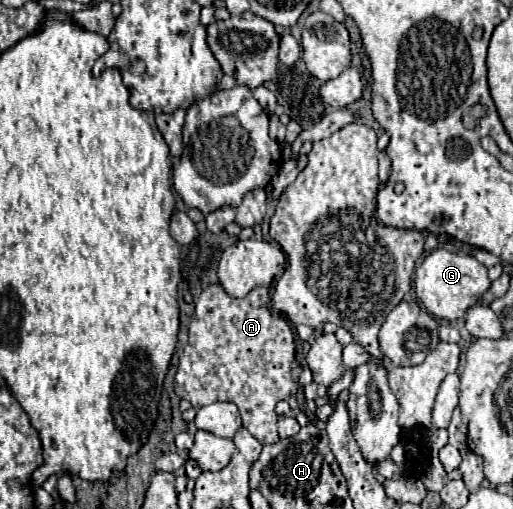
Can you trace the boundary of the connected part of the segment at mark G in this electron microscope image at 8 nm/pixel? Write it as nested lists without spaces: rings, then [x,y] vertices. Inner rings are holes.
[[[444,248],[432,250],[414,272],[414,290],[418,300],[436,318],[458,320],[464,316],[466,308],[478,304],[490,286],[488,270],[472,254],[448,252]]]

